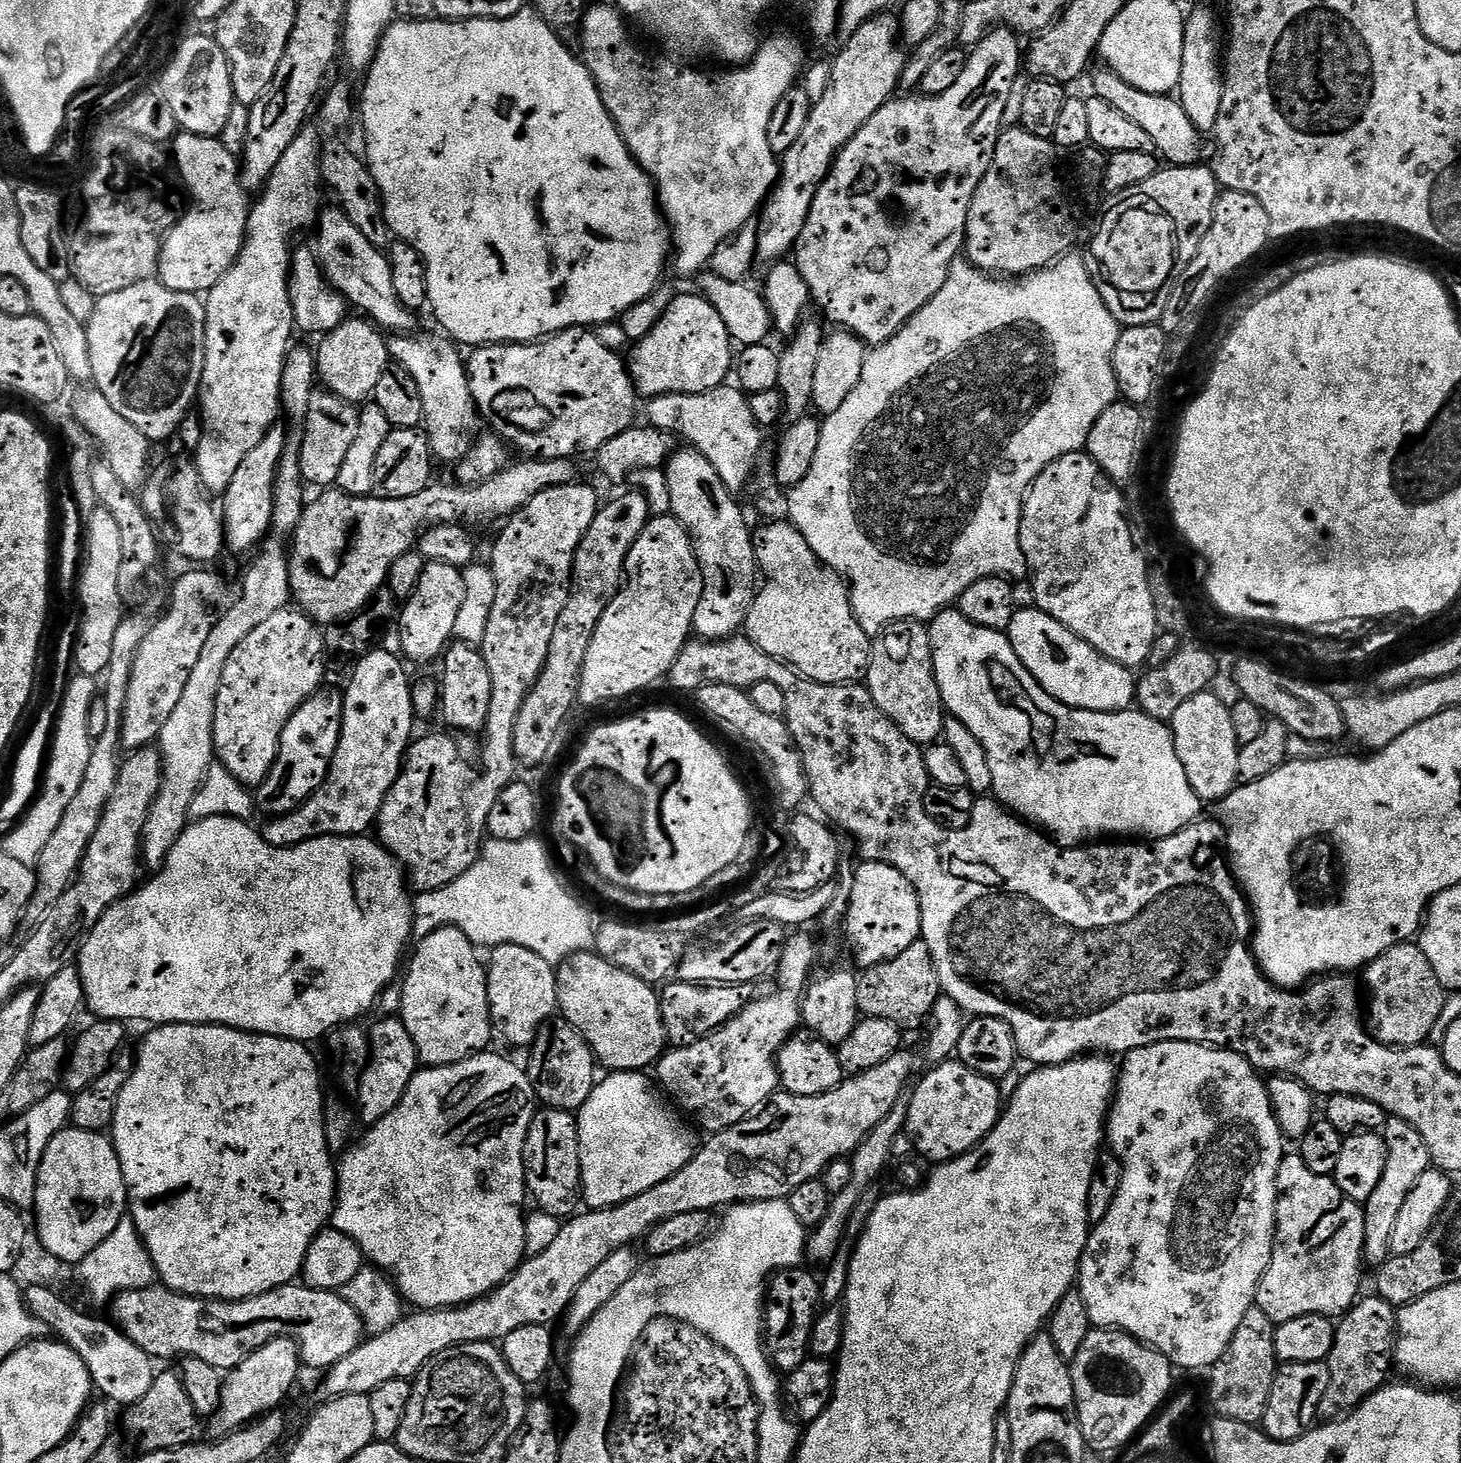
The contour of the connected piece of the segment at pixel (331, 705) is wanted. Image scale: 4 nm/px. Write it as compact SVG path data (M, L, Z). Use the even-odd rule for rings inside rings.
M325 687L316 692L286 722L280 739L280 749L276 755L270 774L261 782L254 792L254 808L257 813L279 818L290 814L322 786L326 774L330 770L330 762L334 758L334 750L338 750L338 738L342 734L342 714L344 713L343 691Z

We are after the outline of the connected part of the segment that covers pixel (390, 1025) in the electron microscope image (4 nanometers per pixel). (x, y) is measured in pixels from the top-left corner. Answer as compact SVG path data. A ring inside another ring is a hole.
M399 1018L380 1020L368 1032L368 1064L360 1076L360 1083L354 1089L354 1095L360 1099L358 1120L364 1126L377 1124L398 1102L402 1102L402 1094L406 1094L406 1086L416 1077L418 1057L414 1038L410 1038L410 1030L406 1030L404 1021Z

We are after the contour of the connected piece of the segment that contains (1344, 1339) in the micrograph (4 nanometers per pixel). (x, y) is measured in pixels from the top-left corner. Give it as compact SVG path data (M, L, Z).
M1379 1294L1371 1295L1357 1299L1356 1303L1339 1317L1334 1346L1330 1346L1326 1361L1330 1370L1330 1382L1326 1386L1326 1394L1322 1394L1322 1402L1318 1402L1317 1421L1331 1422L1341 1419L1389 1383L1388 1371L1393 1371L1396 1354L1397 1309Z

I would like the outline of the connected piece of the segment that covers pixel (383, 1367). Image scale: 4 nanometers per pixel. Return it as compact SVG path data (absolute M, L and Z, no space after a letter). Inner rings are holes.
M901 1050L886 1058L886 1062L874 1066L874 1070L845 1078L828 1093L798 1097L785 1090L777 1091L755 1114L726 1130L709 1135L708 1141L705 1144L703 1141L697 1147L693 1160L682 1166L678 1174L666 1178L666 1182L658 1182L658 1186L650 1186L650 1190L621 1204L615 1204L613 1208L593 1208L573 1215L565 1223L569 1224L549 1242L548 1248L542 1249L537 1256L529 1255L505 1284L498 1285L487 1296L480 1296L457 1308L409 1311L390 1330L377 1336L368 1336L364 1343L346 1354L342 1362L334 1362L334 1366L323 1373L319 1399L327 1402L336 1400L339 1396L371 1396L385 1382L411 1381L434 1357L457 1348L459 1344L503 1342L506 1334L518 1330L518 1326L555 1325L555 1320L557 1319L557 1323L565 1315L575 1291L610 1254L643 1241L649 1230L658 1226L658 1222L666 1222L666 1218L691 1212L712 1212L716 1208L724 1210L733 1204L753 1204L756 1200L785 1199L791 1192L798 1190L802 1182L823 1177L825 1170L836 1160L851 1157L856 1147L870 1134L870 1130L874 1130L874 1126L878 1126L878 1122L882 1122L882 1118L886 1118L886 1114L890 1114L890 1110L894 1110L896 1103L905 1095L909 1087L908 1079L915 1068L915 1058L907 1050Z

